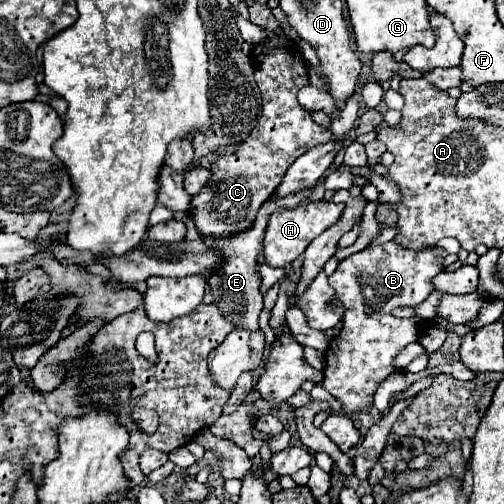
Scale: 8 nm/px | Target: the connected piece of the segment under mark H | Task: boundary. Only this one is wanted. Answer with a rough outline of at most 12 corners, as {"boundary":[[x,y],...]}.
{"boundary":[[303,202],[275,210],[265,262],[289,266],[339,220],[343,204]]}

